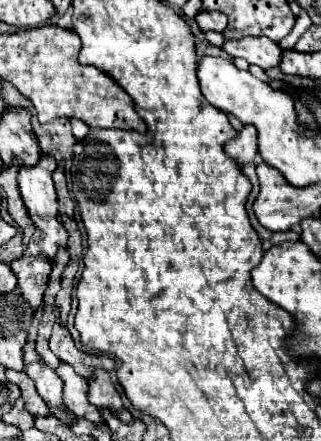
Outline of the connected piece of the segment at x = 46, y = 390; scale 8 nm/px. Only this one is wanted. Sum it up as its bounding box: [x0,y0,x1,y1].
[23,325,73,425]

